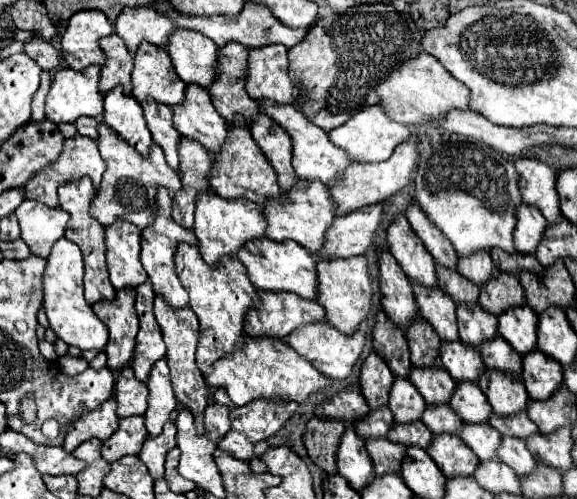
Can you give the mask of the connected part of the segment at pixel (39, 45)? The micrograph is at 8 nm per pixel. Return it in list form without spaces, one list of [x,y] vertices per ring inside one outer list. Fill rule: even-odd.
[[[33,40],[29,44],[25,44],[25,52],[43,68],[43,70],[55,70],[61,66],[61,54],[43,40]]]

